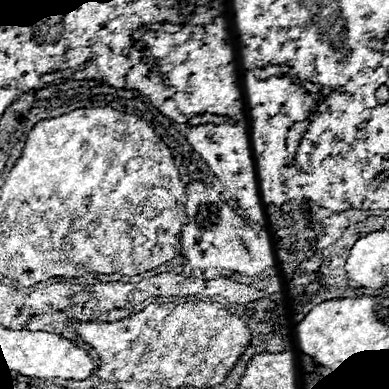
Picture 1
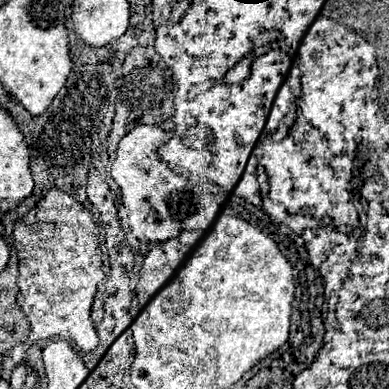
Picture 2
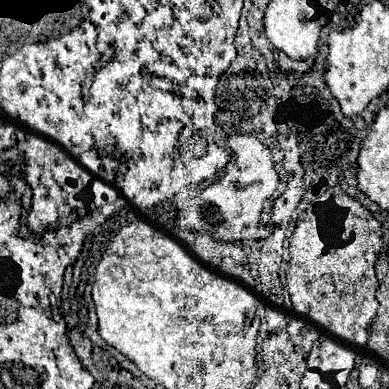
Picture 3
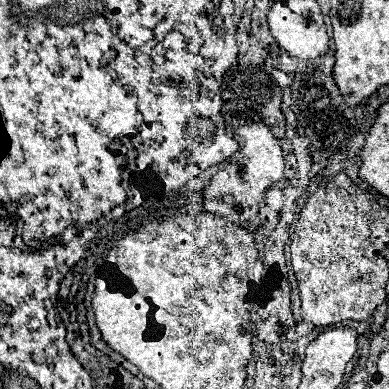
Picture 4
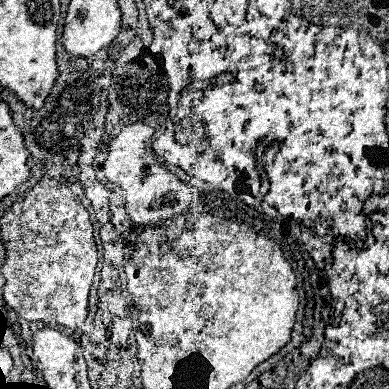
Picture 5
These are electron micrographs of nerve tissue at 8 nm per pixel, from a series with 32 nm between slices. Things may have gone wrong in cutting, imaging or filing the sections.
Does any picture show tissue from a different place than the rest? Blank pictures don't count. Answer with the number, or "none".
none

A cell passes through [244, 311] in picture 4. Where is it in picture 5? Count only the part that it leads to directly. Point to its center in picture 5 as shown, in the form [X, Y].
[214, 300]

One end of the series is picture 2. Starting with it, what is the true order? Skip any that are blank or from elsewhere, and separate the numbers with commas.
2, 1, 3, 5, 4

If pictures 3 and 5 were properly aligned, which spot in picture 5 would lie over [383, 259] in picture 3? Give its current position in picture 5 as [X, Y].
[1, 251]

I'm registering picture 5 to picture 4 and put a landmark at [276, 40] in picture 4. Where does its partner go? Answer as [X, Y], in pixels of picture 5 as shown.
[112, 40]

